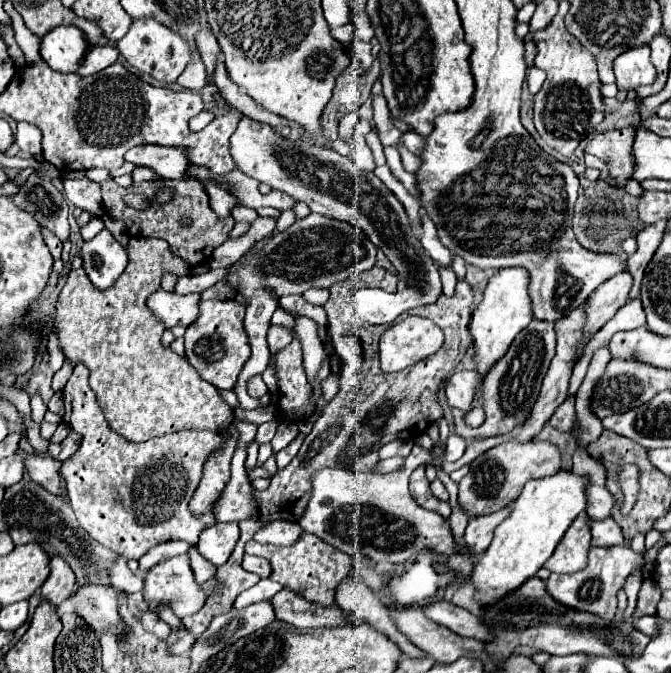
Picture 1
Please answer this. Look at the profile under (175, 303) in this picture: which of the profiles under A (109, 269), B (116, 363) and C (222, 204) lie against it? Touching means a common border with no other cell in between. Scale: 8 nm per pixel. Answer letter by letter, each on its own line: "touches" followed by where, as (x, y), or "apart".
A: apart
B: touches (151, 310)
C: apart

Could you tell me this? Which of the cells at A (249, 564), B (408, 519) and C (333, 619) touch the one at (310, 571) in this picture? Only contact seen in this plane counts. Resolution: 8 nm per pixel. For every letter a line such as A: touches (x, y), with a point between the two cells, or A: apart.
A: touches (265, 559)
B: touches (328, 543)
C: touches (308, 599)

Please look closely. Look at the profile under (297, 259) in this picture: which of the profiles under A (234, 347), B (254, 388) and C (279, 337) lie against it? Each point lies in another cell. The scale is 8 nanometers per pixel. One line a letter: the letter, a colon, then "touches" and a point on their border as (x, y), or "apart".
A: touches (249, 345)
B: touches (247, 388)
C: touches (268, 338)

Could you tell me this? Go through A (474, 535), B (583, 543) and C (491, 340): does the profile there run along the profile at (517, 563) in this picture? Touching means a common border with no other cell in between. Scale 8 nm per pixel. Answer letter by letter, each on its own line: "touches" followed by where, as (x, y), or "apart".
A: touches (495, 530)
B: touches (562, 537)
C: apart

